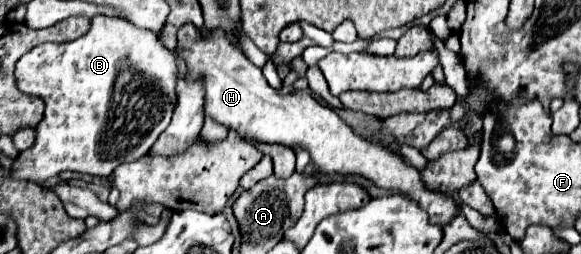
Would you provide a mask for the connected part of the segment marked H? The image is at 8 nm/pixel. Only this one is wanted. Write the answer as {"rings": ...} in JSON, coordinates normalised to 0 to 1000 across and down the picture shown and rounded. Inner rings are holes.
{"rings":[[[317,98],[310,122],[306,122],[306,161],[310,161],[310,185],[303,193],[320,256],[324,256],[324,319],[334,319],[341,311],[341,295],[351,303],[351,343],[355,343],[355,406],[351,406],[351,437],[355,453],[361,453],[368,476],[389,492],[392,508],[406,516],[413,539],[420,539],[423,555],[430,547],[441,547],[448,563],[482,563],[482,571],[496,571],[496,579],[506,579],[506,571],[520,571],[523,587],[530,587],[534,602],[534,626],[537,642],[544,650],[544,665],[551,681],[585,681],[585,689],[623,689],[630,705],[637,705],[640,720],[647,720],[651,736],[657,744],[668,744],[668,752],[688,752],[688,760],[699,760],[702,776],[713,776],[726,823],[733,823],[744,854],[744,870],[754,870],[761,878],[764,894],[778,870],[778,854],[785,846],[785,807],[775,776],[761,768],[761,760],[747,760],[747,752],[737,752],[730,736],[730,720],[723,713],[719,697],[719,673],[716,657],[709,657],[695,618],[688,618],[685,602],[664,587],[657,563],[647,563],[647,555],[630,555],[623,531],[609,524],[606,500],[599,484],[592,484],[568,421],[547,406],[534,366],[527,358],[496,358],[492,374],[485,358],[475,358],[461,335],[458,303],[451,295],[451,272],[444,272],[437,248],[430,248],[430,232],[413,201],[406,193],[403,177],[396,177],[396,161],[389,161],[389,138],[386,130],[365,130],[358,138],[355,122],[341,122],[334,114],[330,98]]]}

